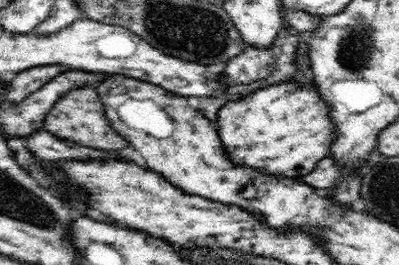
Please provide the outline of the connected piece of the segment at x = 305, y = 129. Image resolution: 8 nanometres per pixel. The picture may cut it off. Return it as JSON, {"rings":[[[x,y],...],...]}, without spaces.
{"rings":[[[281,82],[253,91],[243,101],[229,101],[219,109],[219,137],[229,159],[241,167],[253,167],[261,173],[300,179],[329,155],[335,139],[335,126],[329,121],[329,107],[313,85],[299,87],[299,82]]]}

